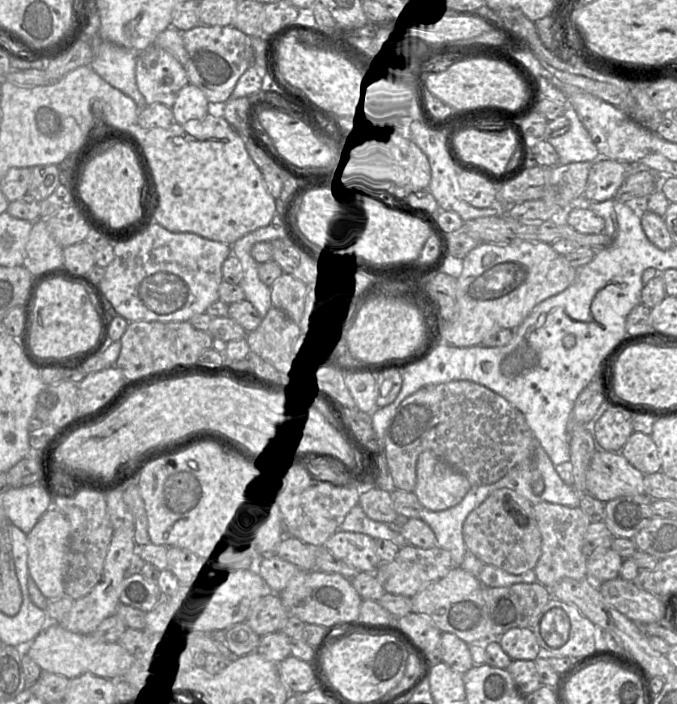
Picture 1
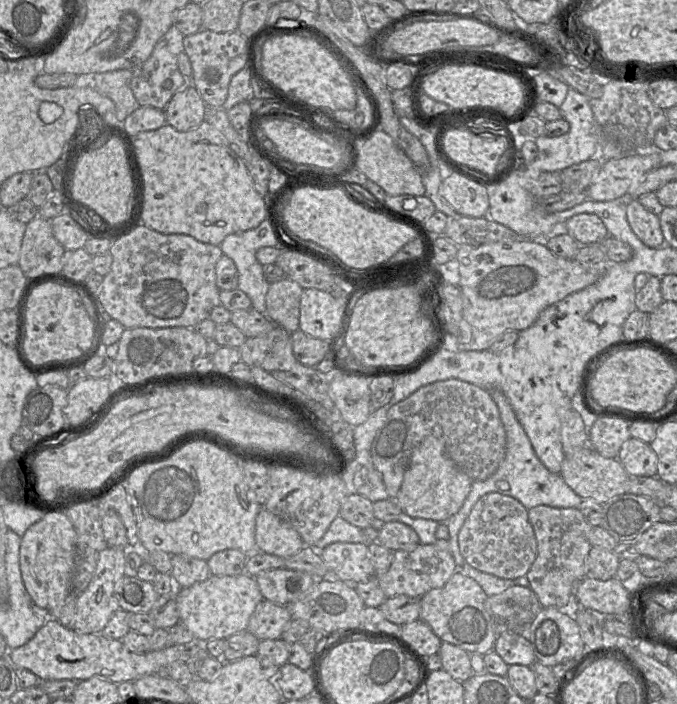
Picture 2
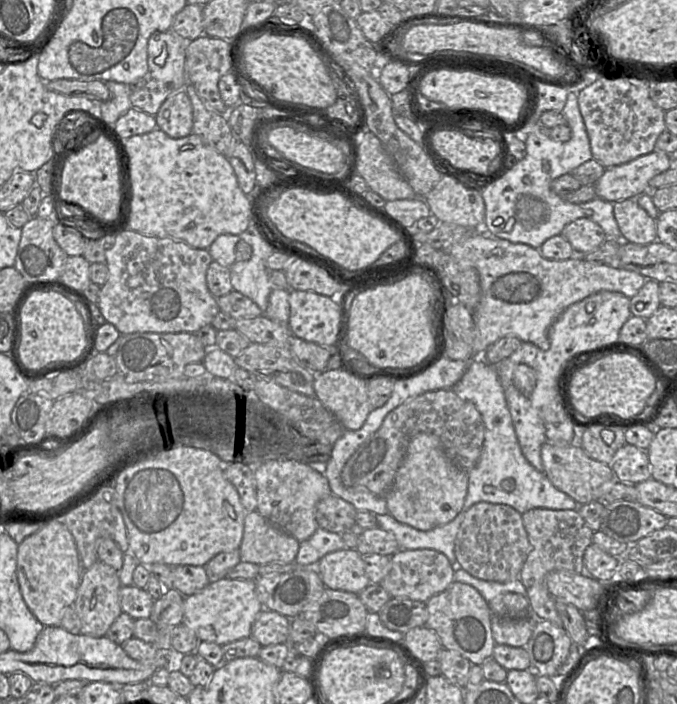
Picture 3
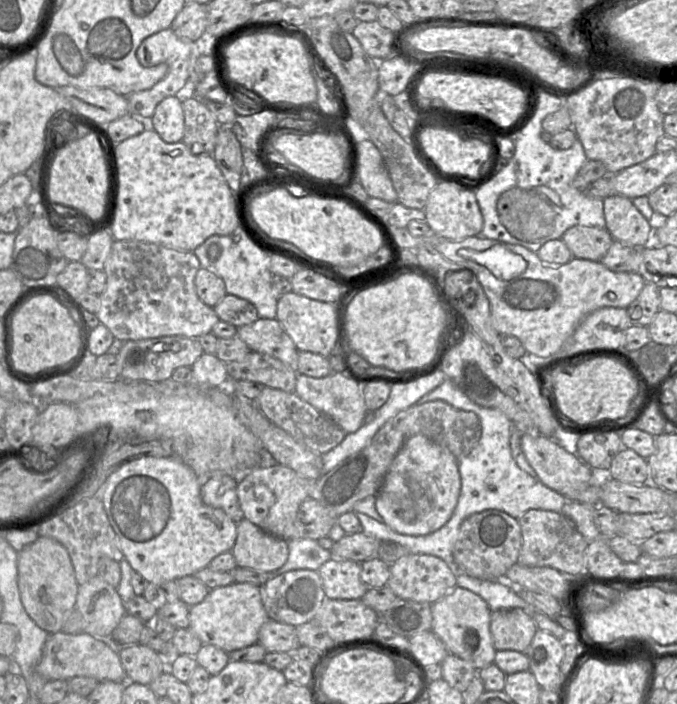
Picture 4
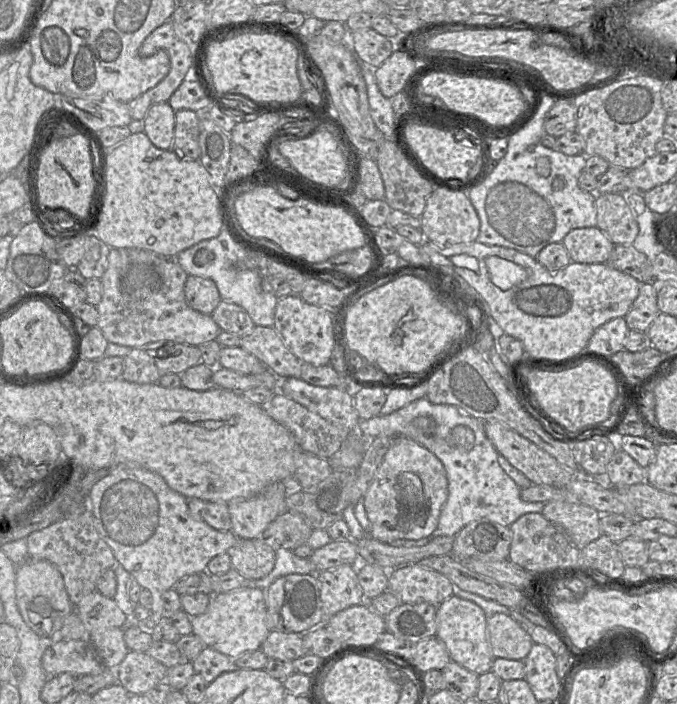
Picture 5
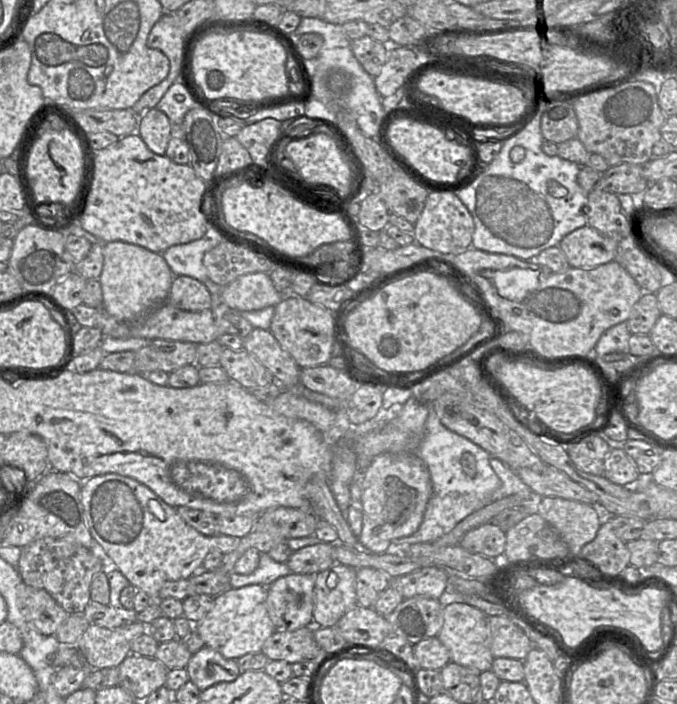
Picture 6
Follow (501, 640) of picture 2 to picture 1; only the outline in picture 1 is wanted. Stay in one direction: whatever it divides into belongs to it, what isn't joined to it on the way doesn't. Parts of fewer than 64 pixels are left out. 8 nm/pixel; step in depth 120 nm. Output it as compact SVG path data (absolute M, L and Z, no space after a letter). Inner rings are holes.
M512 628L499 638L499 643L512 660L535 661L539 657L540 646L530 628Z

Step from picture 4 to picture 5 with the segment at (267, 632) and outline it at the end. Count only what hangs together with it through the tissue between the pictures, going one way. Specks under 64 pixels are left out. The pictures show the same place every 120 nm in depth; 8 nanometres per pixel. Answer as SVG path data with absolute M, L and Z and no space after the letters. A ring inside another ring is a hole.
M272 630L261 646L268 658L294 661L307 654L303 634Z

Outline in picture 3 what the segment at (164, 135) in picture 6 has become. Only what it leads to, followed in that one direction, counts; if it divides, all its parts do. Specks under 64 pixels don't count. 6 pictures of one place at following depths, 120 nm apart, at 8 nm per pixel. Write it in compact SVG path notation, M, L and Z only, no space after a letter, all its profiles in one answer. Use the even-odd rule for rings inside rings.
M178 90L171 94L155 115L157 127L171 138L183 138L192 133L193 110L188 94Z

